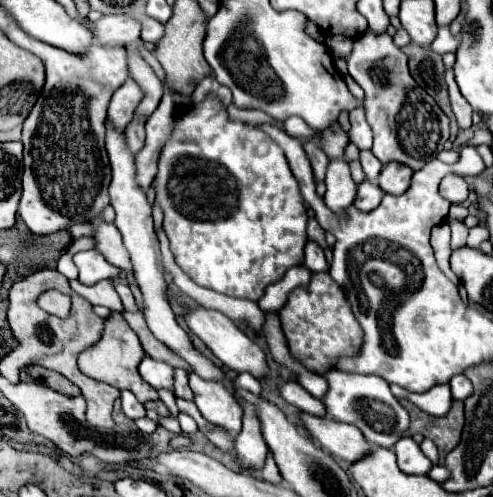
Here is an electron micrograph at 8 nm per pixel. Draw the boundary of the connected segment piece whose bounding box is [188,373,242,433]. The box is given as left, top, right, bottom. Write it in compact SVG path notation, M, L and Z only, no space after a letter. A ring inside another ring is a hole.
M194 373L188 377L190 389L194 393L194 403L202 417L230 433L239 433L242 429L242 407L230 397L230 393L216 387L216 381L204 381Z

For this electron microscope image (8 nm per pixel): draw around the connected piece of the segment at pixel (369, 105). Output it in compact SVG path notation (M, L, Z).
M370 29L364 31L352 47L352 53L346 57L348 63L348 73L352 75L352 79L364 89L366 97L364 97L364 109L366 109L366 119L374 131L374 147L372 153L386 165L386 163L402 163L402 165L410 165L412 171L422 169L426 163L430 163L430 159L436 159L438 153L442 151L444 143L448 141L450 129L448 129L448 117L442 113L442 109L436 105L436 101L422 89L416 85L416 81L412 79L410 71L408 71L408 63L406 63L406 55L402 53L402 49L398 49L392 41L392 37L388 33L384 35L374 35Z

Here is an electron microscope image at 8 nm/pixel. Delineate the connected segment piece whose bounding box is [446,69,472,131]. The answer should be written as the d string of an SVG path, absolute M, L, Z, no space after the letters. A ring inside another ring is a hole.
M452 69L446 71L446 85L448 85L448 93L450 93L450 105L452 105L452 111L454 111L456 121L458 121L458 129L460 129L460 131L470 129L470 125L472 125L472 107L470 107L470 103L460 95L458 85L456 85L456 81L454 81Z

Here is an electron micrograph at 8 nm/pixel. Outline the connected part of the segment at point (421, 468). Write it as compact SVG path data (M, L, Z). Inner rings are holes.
M404 435L402 439L398 439L398 443L392 449L396 453L398 467L404 473L410 473L410 475L428 475L428 471L432 469L430 459L422 455L418 443L412 437Z

